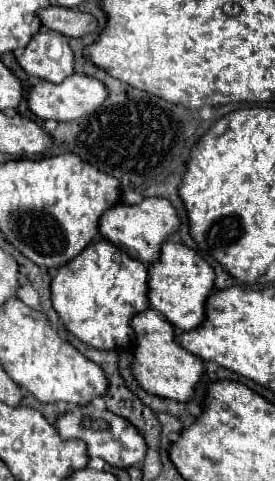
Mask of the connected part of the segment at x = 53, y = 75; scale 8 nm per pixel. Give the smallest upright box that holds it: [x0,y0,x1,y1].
[17,29,73,83]

